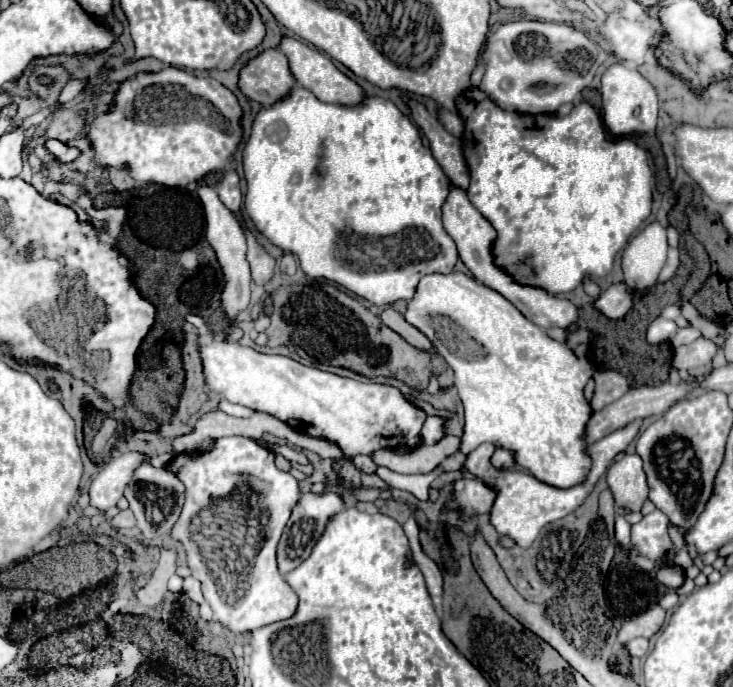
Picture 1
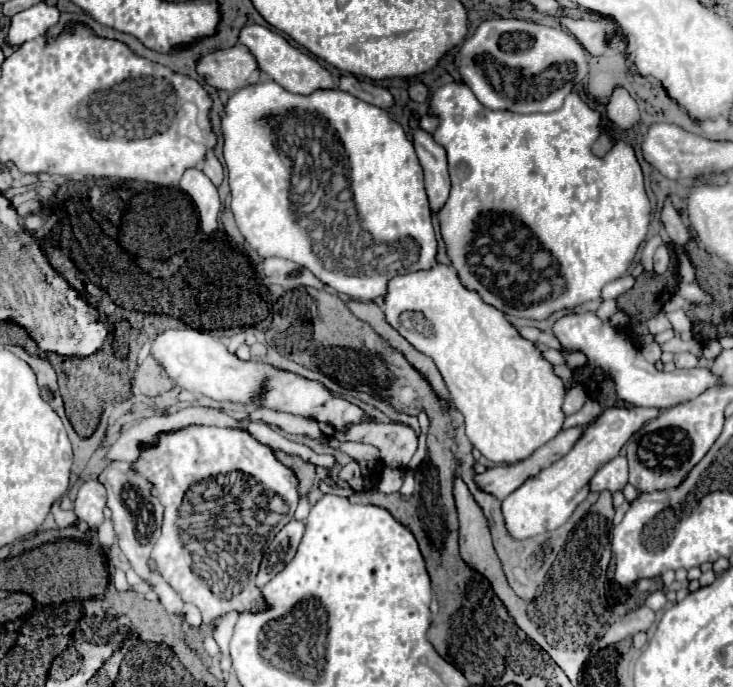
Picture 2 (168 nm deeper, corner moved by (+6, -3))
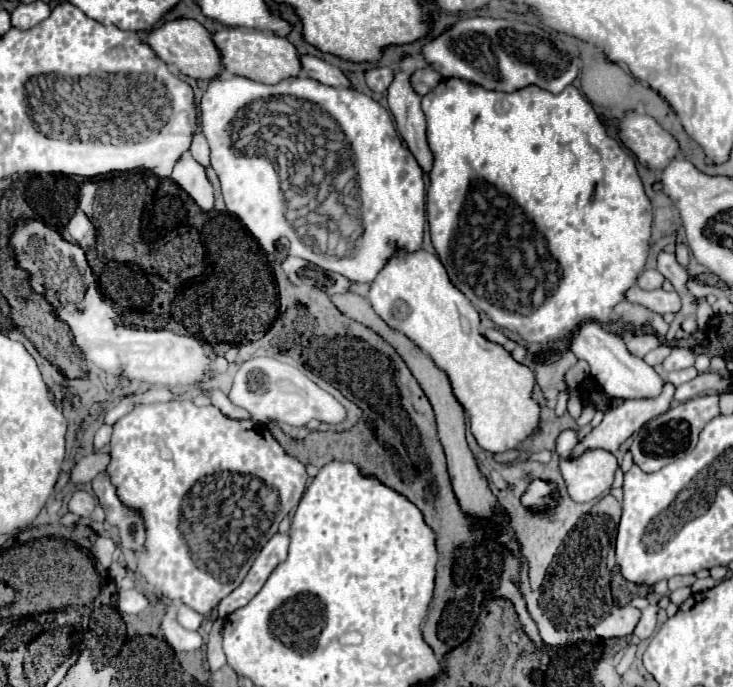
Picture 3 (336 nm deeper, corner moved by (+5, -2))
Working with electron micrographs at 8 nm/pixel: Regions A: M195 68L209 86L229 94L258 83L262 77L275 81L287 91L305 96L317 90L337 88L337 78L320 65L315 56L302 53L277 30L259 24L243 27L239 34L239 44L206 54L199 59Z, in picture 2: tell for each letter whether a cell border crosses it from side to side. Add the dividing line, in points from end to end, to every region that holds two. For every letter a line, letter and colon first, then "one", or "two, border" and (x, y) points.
A: two, border (239, 44), (243, 44), (251, 52), (262, 76)

